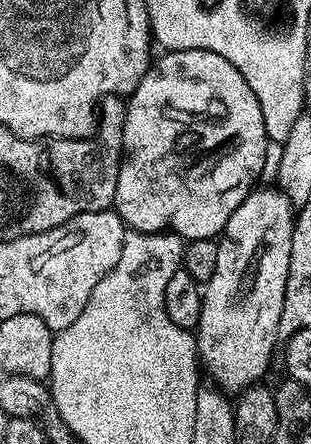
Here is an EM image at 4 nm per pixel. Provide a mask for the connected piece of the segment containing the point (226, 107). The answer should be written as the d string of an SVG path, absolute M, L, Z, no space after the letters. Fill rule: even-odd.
M187 49L186 51L165 51L150 62L149 69L139 81L137 88L128 96L125 105L125 124L123 125L123 154L119 181L115 189L113 207L118 217L125 222L126 228L134 231L152 231L154 233L172 232L181 236L182 240L217 239L224 231L227 221L231 221L231 213L243 205L249 192L258 186L257 178L265 167L265 150L269 147L270 132L263 125L263 111L259 109L259 101L255 93L251 93L251 85L243 81L243 73L227 61L227 57L219 57L219 53L207 53L203 49Z

